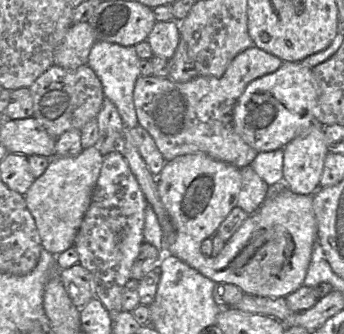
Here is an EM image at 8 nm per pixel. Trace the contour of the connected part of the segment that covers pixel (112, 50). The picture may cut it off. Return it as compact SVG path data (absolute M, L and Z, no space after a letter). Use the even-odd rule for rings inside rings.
M97 41L91 48L87 65L101 81L104 98L110 100L122 118L125 128L139 125L133 101L136 80L141 76L138 67L139 57L134 46L122 46L107 41Z

